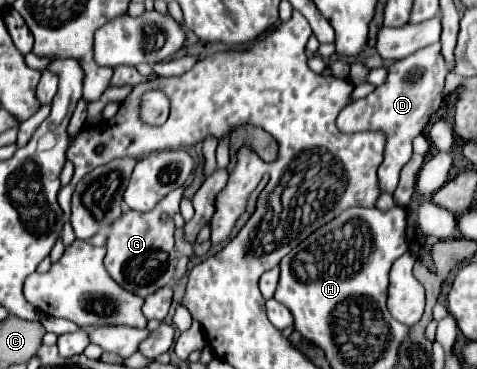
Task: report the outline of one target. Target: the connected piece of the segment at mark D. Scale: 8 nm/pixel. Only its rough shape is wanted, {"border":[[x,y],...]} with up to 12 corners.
{"border":[[440,44],[390,64],[386,82],[340,112],[342,132],[386,134],[378,168],[394,192],[442,102]]}

